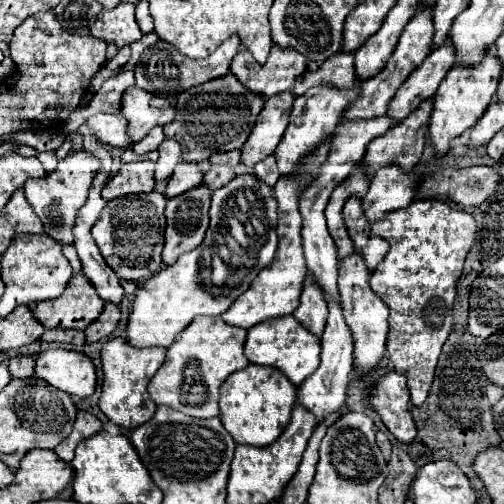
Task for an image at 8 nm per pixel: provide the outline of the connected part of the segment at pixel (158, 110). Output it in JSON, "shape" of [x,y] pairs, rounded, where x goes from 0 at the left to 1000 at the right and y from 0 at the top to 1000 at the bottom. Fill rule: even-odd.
{"shape":[[[258,173],[242,196],[242,228],[254,236],[254,268],[278,280],[310,248],[341,244],[349,192],[310,192],[278,173]]]}

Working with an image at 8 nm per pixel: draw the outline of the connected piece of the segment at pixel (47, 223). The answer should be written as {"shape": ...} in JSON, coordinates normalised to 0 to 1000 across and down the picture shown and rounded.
{"shape":[[[139,300],[135,312],[119,315],[115,335],[83,355],[56,355],[48,367],[48,387],[60,403],[60,411],[67,415],[67,423],[79,431],[83,446],[87,446],[87,462],[95,470],[103,470],[111,482],[119,486],[135,486],[147,482],[147,442],[155,431],[159,411],[171,403],[175,395],[175,379],[183,371],[183,359],[194,343],[198,331],[198,315],[187,312],[175,300]]]}

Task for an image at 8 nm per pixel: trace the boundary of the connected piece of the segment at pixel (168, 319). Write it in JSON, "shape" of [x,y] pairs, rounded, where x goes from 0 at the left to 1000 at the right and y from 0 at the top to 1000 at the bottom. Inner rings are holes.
{"shape":[[[504,347],[464,351],[444,375],[421,383],[417,411],[417,450],[397,494],[365,502],[337,530],[325,530],[317,542],[302,546],[270,577],[262,621],[254,629],[250,677],[274,692],[282,688],[337,688],[345,669],[369,653],[393,625],[440,625],[472,585],[480,585],[500,554],[544,514],[552,470],[548,470],[548,395],[536,387],[536,371],[512,359]],[[468,399],[488,399],[496,427],[528,431],[528,466],[520,486],[496,478],[496,490],[484,494],[484,506],[464,506],[440,470],[448,427],[460,427]]]}

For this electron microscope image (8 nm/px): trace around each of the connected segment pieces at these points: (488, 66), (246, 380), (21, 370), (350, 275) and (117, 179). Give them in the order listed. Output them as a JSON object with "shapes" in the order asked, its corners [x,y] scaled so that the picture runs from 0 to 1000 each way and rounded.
{"shapes":[[[[964,109],[956,117],[956,125],[940,137],[905,129],[901,137],[893,137],[885,145],[885,153],[877,157],[877,165],[861,188],[857,232],[853,232],[853,248],[849,248],[849,276],[869,312],[885,308],[897,296],[893,280],[901,272],[913,272],[925,256],[940,252],[948,244],[948,236],[960,228],[960,220],[968,216],[968,208],[976,204],[976,196],[984,188],[992,145],[996,145],[996,125],[980,109]]],[[[492,724],[480,736],[460,740],[437,768],[437,835],[468,879],[528,887],[575,835],[579,804],[587,796],[587,768],[544,728]]],[[[40,704],[40,708],[24,708],[16,716],[16,736],[28,752],[52,752],[52,748],[63,748],[67,744],[67,708],[52,708],[52,704]]],[[[698,502],[698,510],[687,510],[675,522],[671,577],[675,577],[675,601],[683,613],[687,645],[694,649],[702,669],[702,728],[710,744],[730,744],[750,728],[766,696],[766,665],[770,665],[770,609],[734,573],[730,558],[734,558],[734,542],[710,502]]],[[[270,319],[242,327],[238,343],[226,347],[202,375],[202,391],[210,399],[246,391],[246,387],[278,387],[306,379],[306,323],[302,319]]]]}

